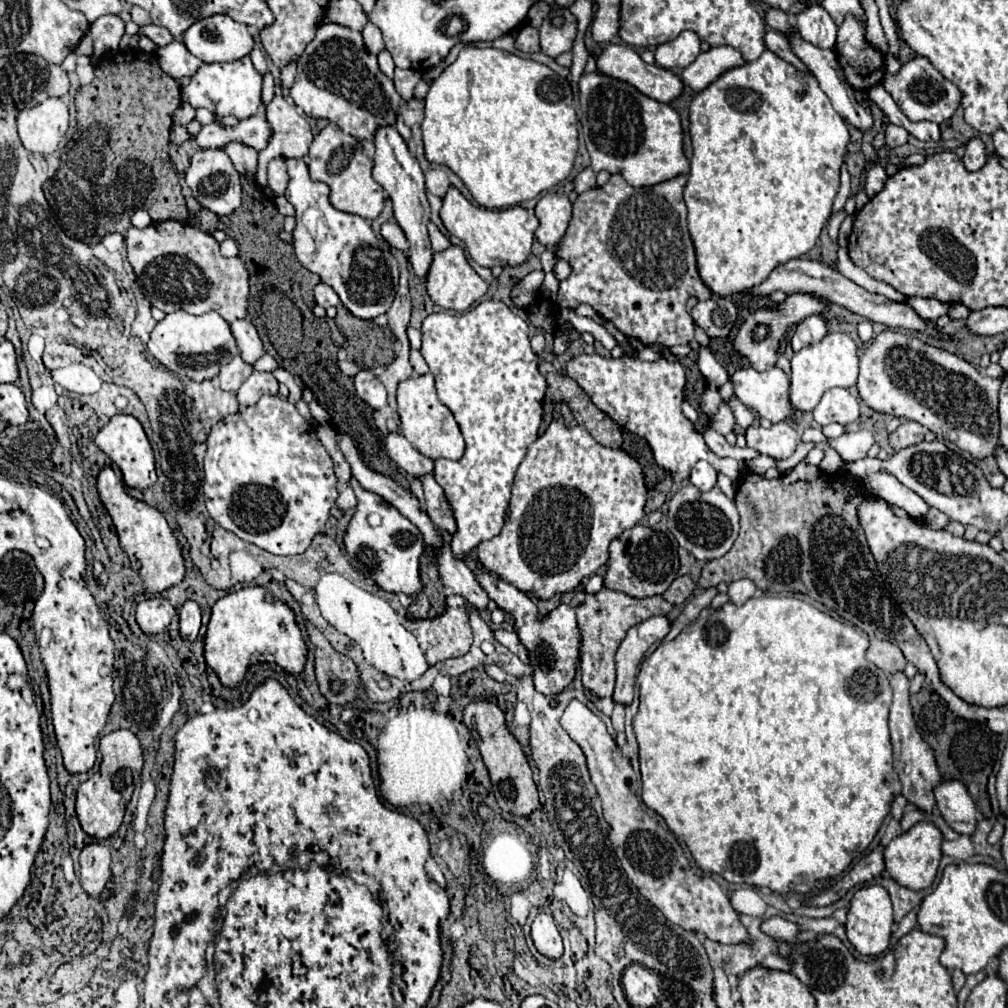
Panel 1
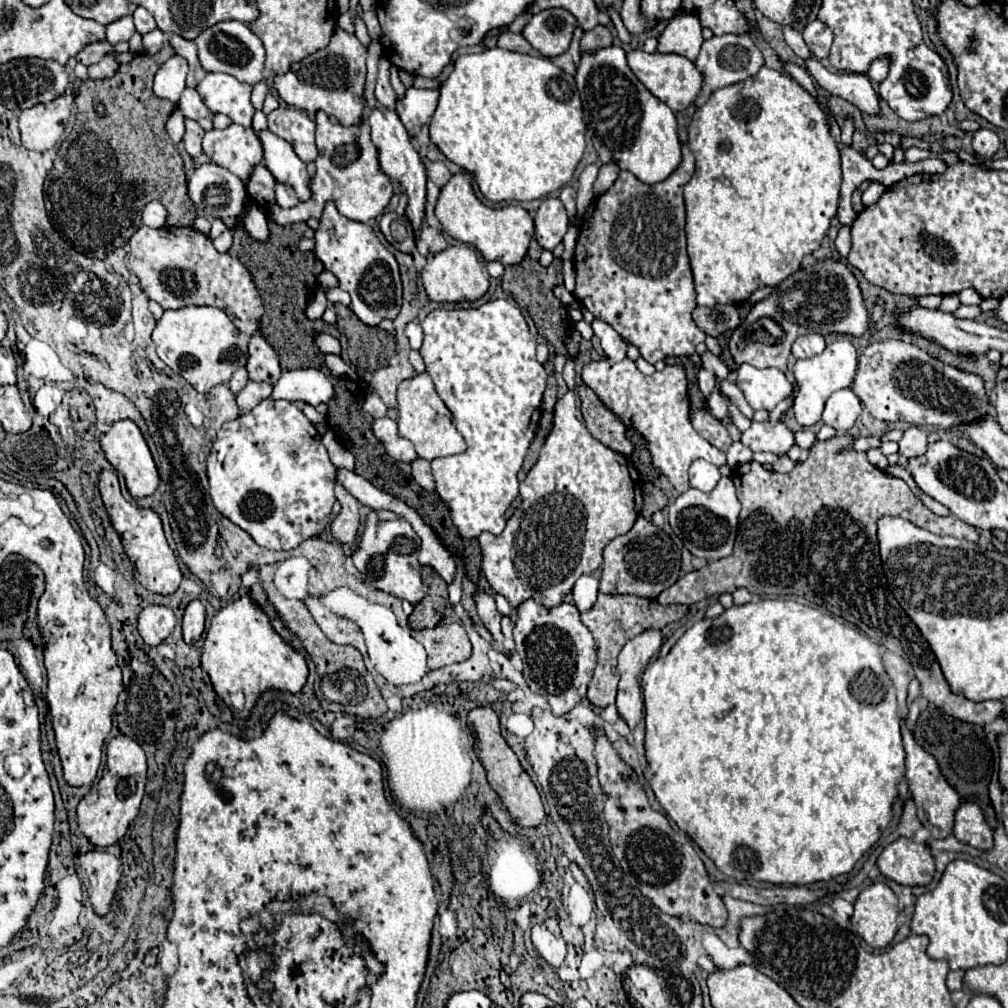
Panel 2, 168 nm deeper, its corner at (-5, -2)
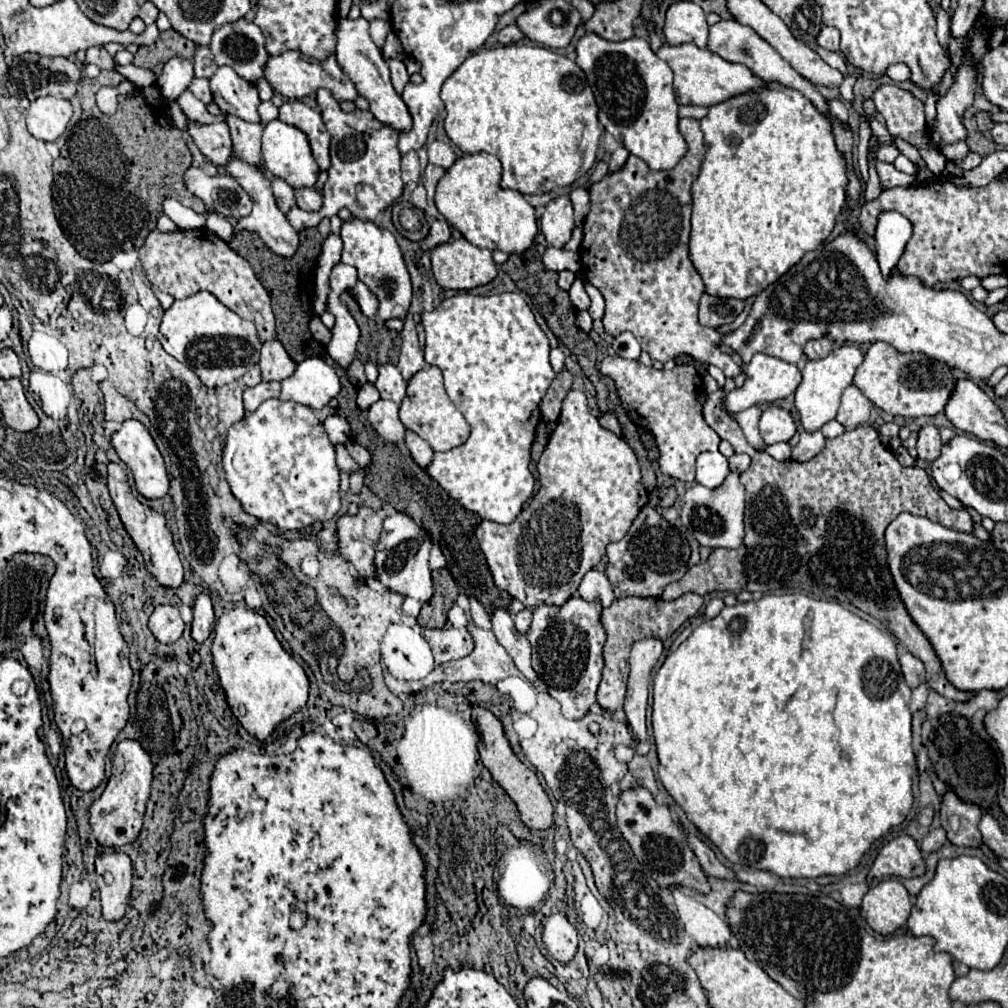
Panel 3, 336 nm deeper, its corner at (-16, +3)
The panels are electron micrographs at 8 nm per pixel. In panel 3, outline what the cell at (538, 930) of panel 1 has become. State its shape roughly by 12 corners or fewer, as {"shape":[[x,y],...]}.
{"shape":[[564,913],[548,917],[542,941],[556,961],[568,963],[578,933]]}

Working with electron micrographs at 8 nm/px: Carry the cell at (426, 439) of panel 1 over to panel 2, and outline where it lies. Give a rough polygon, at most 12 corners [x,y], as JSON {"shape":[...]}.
{"shape":[[427,372],[397,388],[399,434],[419,458],[461,454],[463,436]]}

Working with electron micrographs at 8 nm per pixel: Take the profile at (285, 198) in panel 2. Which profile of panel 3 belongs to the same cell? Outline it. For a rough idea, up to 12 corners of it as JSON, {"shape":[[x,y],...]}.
{"shape":[[298,189],[296,203],[304,211],[320,211],[316,189]]}

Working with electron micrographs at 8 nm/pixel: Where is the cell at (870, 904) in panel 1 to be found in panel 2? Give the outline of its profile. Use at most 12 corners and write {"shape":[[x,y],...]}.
{"shape":[[875,882],[857,896],[851,924],[871,948],[897,932],[893,890]]}

